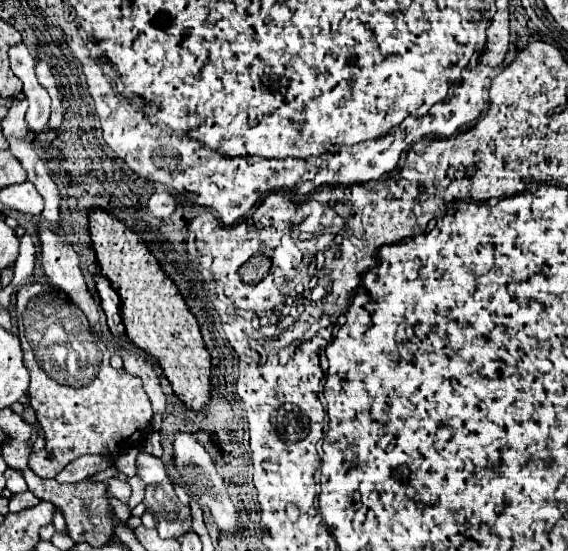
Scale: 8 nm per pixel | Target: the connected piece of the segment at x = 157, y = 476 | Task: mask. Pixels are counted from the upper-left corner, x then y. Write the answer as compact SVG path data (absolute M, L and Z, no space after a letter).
M140 453L136 459L136 475L146 483L146 485L154 485L166 479L166 467L162 463L162 459L148 455L148 453Z

